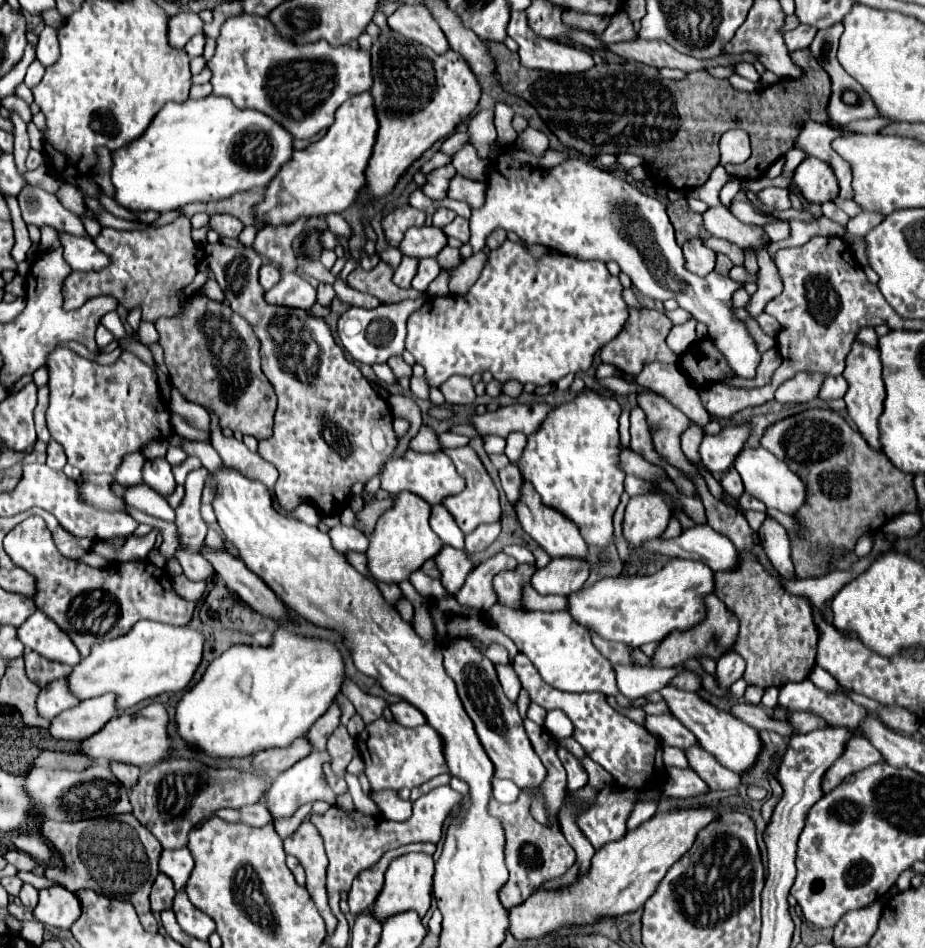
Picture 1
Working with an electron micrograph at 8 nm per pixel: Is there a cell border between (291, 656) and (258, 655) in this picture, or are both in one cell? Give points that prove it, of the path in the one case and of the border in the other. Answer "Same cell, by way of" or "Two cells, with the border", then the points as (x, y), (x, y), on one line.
Same cell, by way of (274, 655)

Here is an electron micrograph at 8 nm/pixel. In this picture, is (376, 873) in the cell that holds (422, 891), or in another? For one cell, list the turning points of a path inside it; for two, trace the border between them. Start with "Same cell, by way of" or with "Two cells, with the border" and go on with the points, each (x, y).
Two cells, with the border (370, 912), (382, 891), (385, 873), (392, 860), (409, 853), (432, 855)

